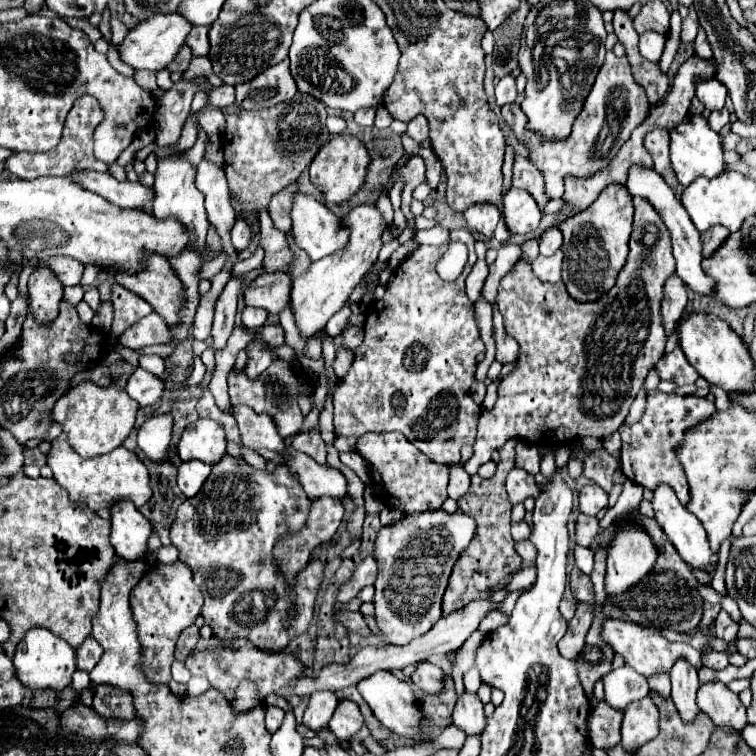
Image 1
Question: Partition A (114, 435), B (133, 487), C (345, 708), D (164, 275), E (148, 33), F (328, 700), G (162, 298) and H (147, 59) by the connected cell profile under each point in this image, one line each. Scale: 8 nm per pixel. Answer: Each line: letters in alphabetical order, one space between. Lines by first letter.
A
B
C
D G
E H
F

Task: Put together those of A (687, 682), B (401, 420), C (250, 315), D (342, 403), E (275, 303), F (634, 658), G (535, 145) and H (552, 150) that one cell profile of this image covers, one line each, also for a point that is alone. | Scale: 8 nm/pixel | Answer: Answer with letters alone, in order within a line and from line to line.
A
B D
C
E
F
G H

